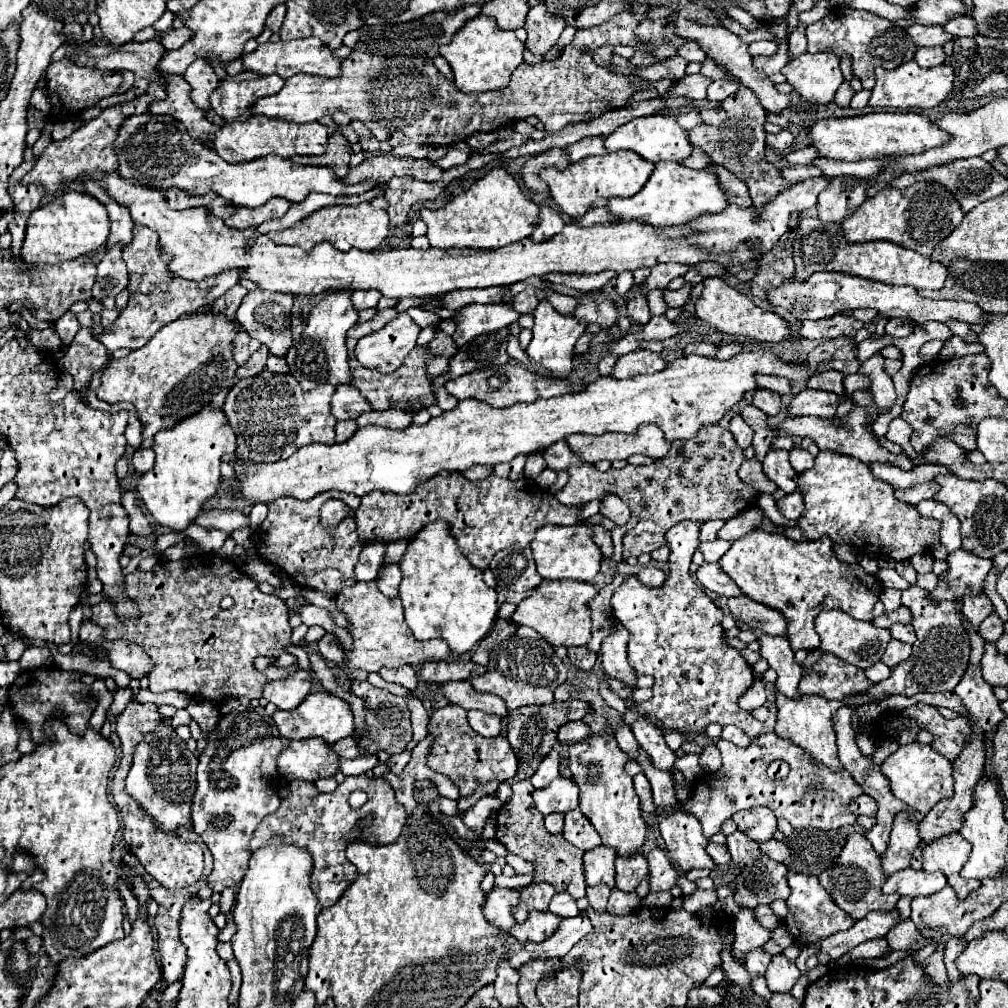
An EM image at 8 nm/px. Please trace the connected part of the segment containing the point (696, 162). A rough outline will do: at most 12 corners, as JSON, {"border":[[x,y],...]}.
{"border":[[699,147],[683,163],[693,169],[707,169],[709,157]]}

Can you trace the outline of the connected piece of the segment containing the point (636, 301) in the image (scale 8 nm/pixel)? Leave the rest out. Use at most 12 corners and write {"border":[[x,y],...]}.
{"border":[[637,291],[627,301],[627,313],[639,325],[649,321],[645,293]]}

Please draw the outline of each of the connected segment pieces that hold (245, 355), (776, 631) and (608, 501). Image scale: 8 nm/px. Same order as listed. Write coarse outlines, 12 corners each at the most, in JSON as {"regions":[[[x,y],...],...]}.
{"regions":[[[245,331],[233,339],[233,359],[243,365],[259,341]],[[747,595],[727,599],[731,615],[769,635],[785,635],[779,611]],[[619,497],[601,499],[601,515],[625,525],[629,507]]]}

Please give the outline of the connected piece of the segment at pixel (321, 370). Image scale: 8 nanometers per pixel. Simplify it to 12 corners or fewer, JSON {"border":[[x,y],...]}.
{"border":[[349,291],[311,309],[285,355],[303,389],[351,383]]}

